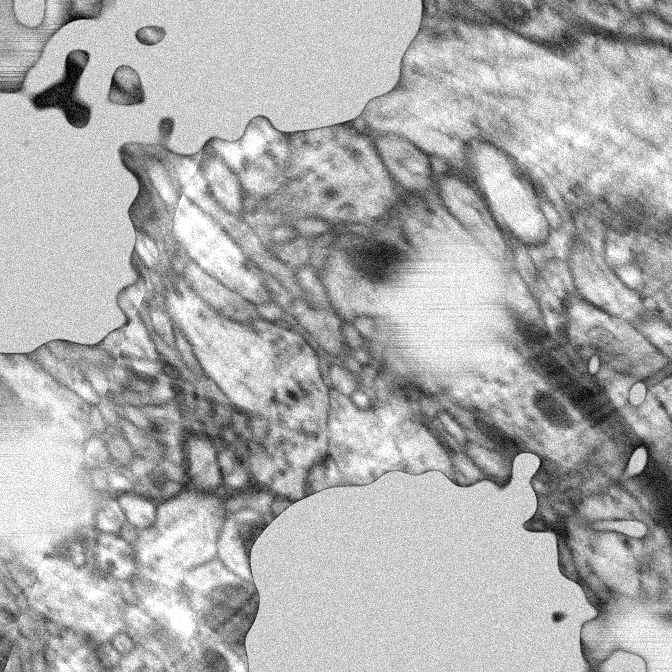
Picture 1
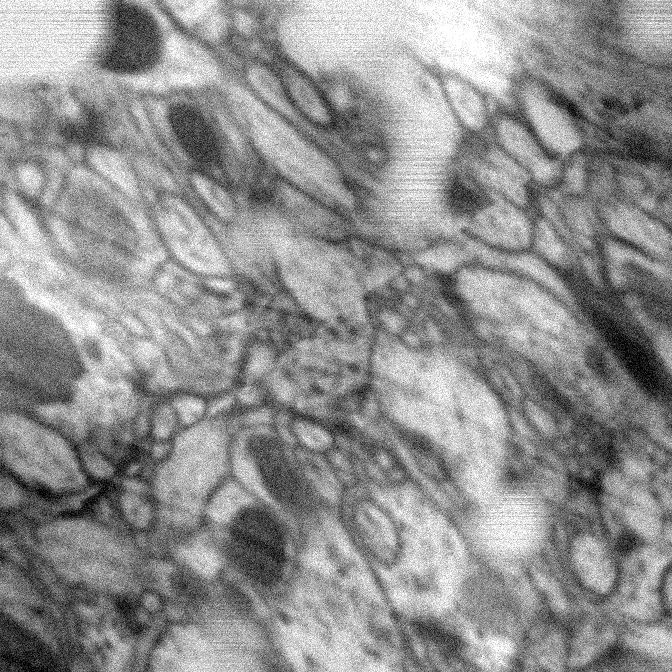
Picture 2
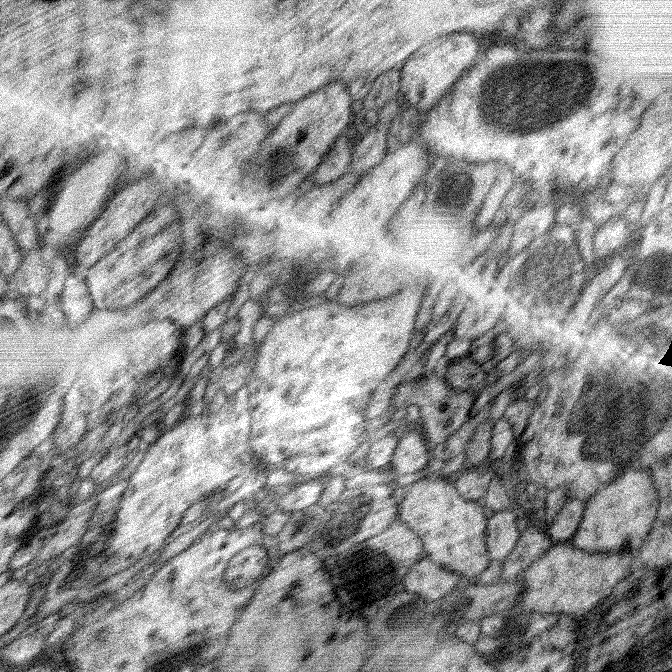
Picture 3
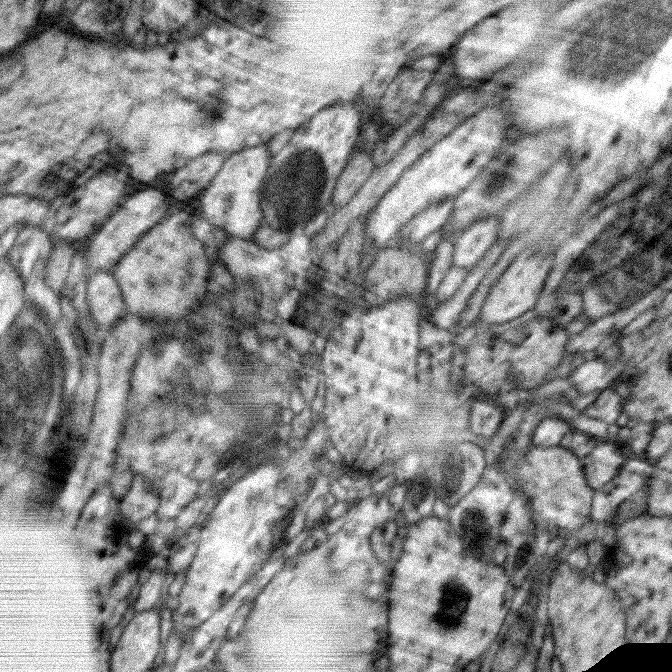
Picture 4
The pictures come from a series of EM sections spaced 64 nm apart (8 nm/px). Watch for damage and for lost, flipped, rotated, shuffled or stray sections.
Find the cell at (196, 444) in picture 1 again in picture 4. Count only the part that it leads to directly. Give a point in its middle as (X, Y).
(486, 415)

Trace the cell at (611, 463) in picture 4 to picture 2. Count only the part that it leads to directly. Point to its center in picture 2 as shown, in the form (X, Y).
(134, 497)

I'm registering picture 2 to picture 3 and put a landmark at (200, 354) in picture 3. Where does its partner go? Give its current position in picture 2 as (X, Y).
(429, 300)

